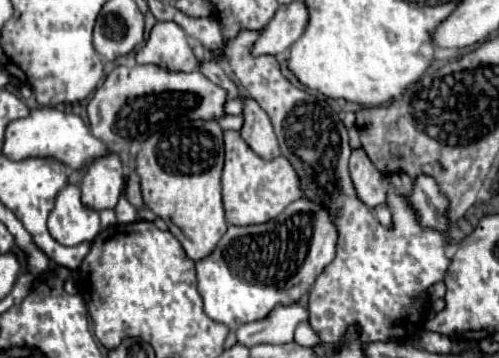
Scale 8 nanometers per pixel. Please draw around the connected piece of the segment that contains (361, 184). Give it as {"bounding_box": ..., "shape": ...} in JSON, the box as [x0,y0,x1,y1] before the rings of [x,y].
{"bounding_box":[350,150,390,210],"shape":[[[354,150],[350,158],[350,178],[354,182],[356,196],[374,210],[380,204],[386,204],[390,182],[388,178],[376,170],[364,150]]]}

